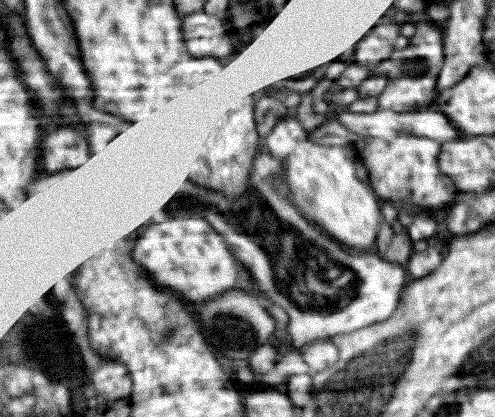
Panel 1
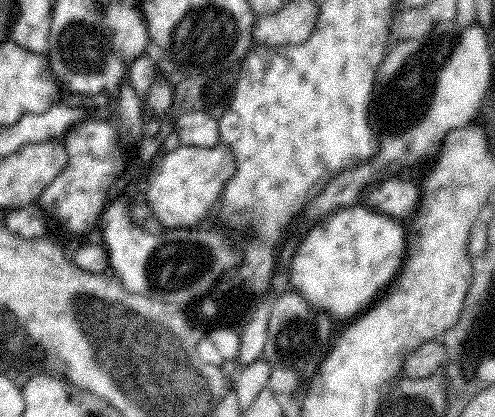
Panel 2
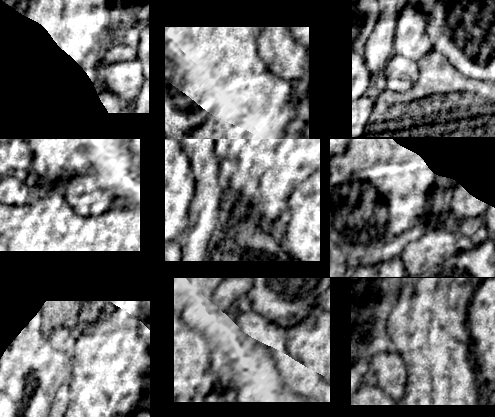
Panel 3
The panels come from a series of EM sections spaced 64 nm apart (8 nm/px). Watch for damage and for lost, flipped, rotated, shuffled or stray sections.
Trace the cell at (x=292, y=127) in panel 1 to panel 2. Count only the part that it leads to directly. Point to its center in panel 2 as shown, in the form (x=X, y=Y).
(x=195, y=129)

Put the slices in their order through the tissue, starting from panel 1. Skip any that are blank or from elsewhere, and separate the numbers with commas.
1, 3, 2

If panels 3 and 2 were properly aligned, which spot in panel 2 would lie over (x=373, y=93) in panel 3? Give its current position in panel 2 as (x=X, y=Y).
(x=230, y=376)

